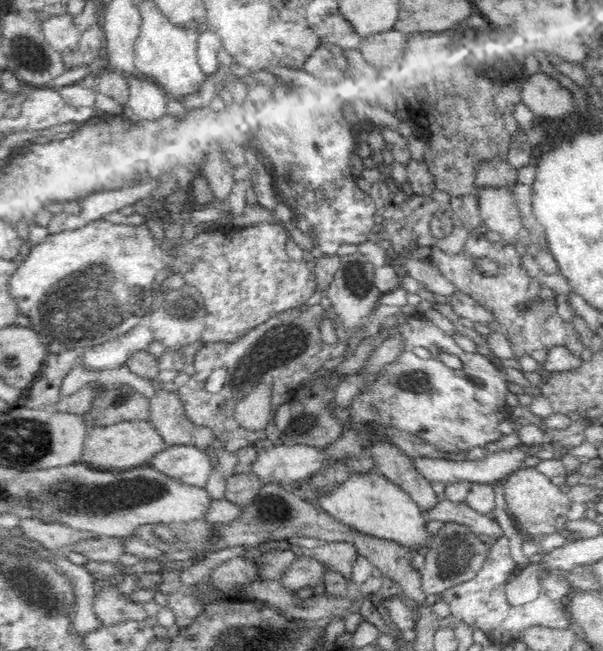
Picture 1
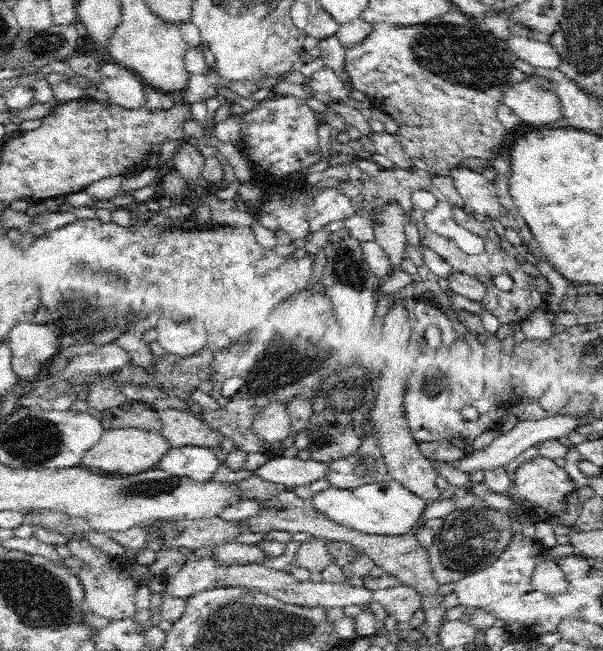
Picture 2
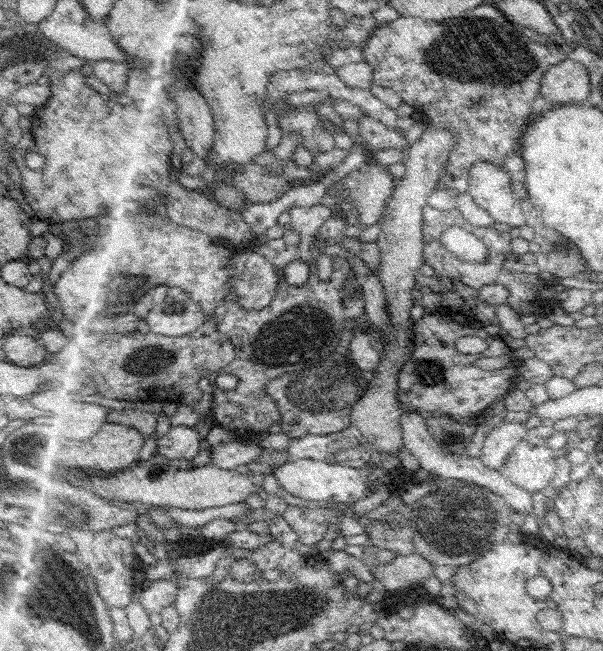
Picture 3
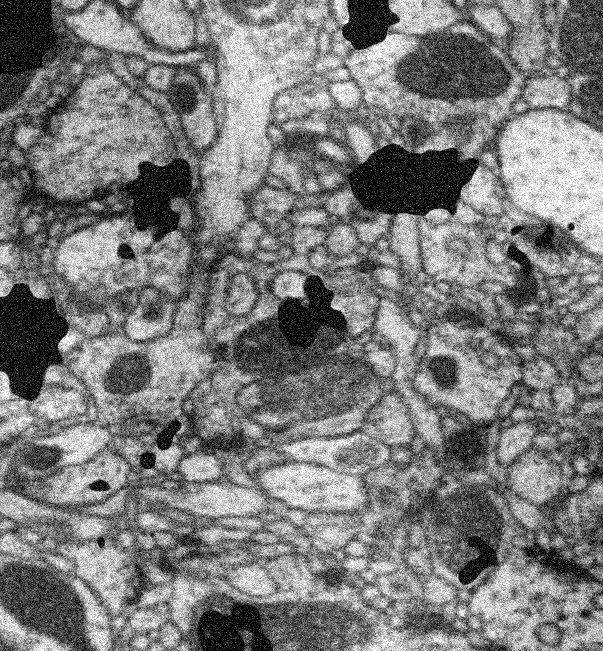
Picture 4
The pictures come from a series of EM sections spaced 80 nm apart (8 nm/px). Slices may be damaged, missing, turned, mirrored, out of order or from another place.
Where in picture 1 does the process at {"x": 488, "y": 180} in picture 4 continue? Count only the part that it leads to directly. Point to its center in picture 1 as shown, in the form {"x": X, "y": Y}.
{"x": 499, "y": 211}

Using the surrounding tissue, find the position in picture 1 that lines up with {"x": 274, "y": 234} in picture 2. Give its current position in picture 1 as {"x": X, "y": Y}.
{"x": 299, "y": 241}

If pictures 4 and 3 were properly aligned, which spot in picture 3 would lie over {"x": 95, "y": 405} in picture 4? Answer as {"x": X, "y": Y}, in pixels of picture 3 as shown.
{"x": 103, "y": 384}

